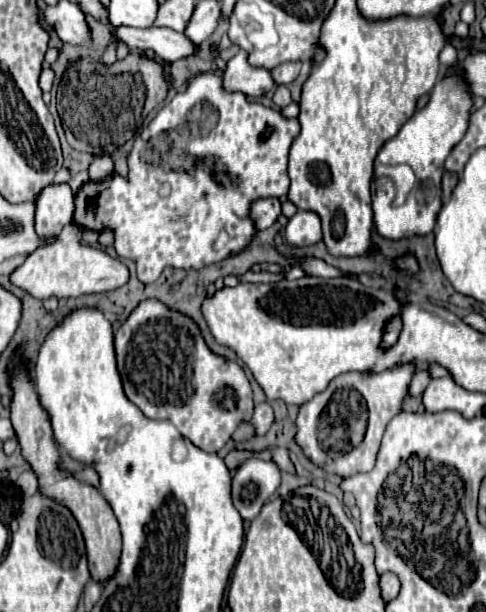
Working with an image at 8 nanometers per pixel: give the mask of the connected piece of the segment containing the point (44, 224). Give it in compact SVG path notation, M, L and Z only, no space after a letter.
M49 184L37 198L35 230L41 238L57 236L59 230L73 220L75 194L69 184Z

